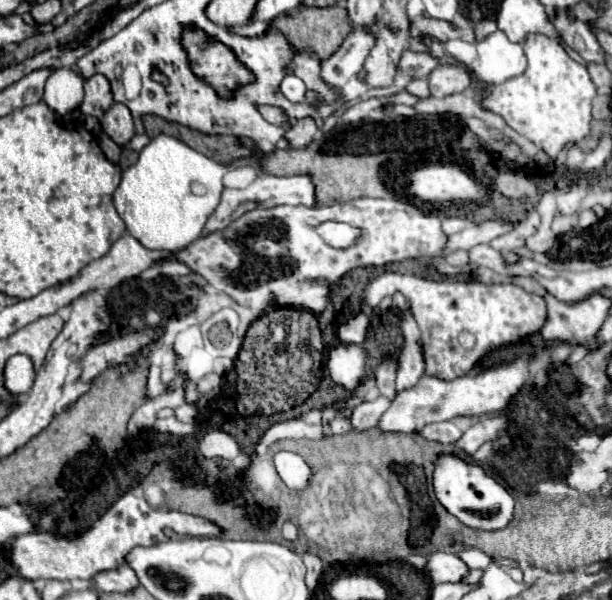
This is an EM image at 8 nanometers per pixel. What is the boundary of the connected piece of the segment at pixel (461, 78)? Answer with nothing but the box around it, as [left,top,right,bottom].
[428,65,470,97]

